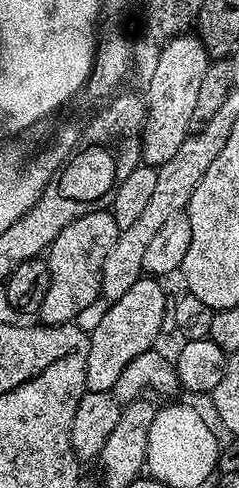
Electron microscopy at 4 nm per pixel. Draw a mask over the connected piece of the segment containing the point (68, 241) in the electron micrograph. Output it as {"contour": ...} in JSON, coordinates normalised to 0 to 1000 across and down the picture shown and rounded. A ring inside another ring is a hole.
{"contour":[[[452,428],[385,430],[280,459],[247,484],[209,500],[197,535],[213,549],[213,590],[163,637],[163,652],[192,668],[268,668],[301,662],[385,619],[423,611],[431,539],[448,535],[448,516],[502,484],[510,471],[490,465],[469,436]]]}

